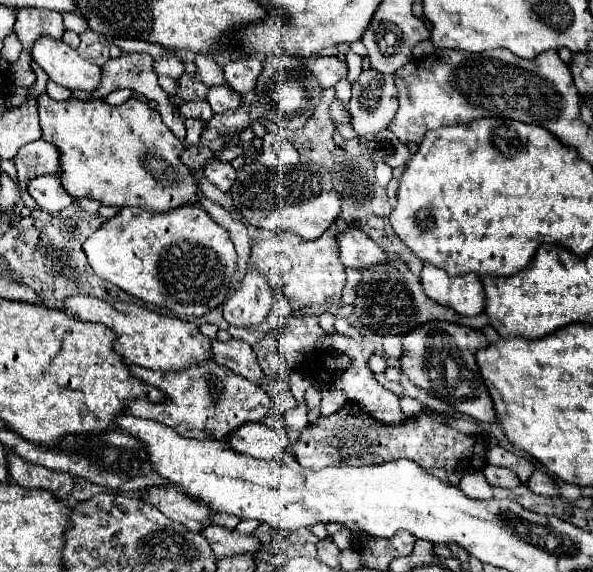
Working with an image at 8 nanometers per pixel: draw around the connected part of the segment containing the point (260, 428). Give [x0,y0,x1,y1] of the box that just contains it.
[227,423,289,461]

